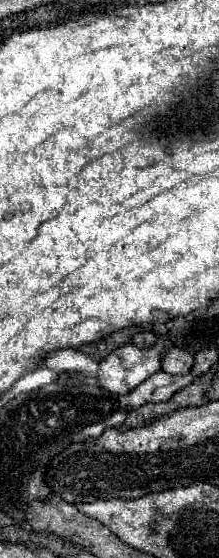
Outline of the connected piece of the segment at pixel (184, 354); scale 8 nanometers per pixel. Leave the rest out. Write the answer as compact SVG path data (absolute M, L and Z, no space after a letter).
M171 347L163 357L163 371L171 375L185 375L193 367L193 355L185 349Z

